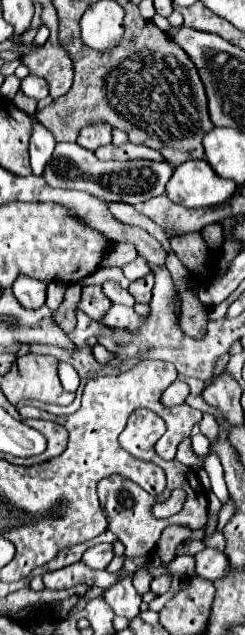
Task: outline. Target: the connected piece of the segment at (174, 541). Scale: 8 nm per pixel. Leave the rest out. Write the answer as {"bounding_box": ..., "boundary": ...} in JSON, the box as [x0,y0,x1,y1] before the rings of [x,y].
{"bounding_box":[158,525,206,561],"boundary":[[[170,525],[162,531],[160,539],[158,539],[158,557],[162,561],[172,561],[174,559],[174,549],[184,543],[184,541],[192,541],[192,539],[202,539],[206,533],[206,526],[202,529],[190,529],[190,527],[184,527],[184,525]]]}

